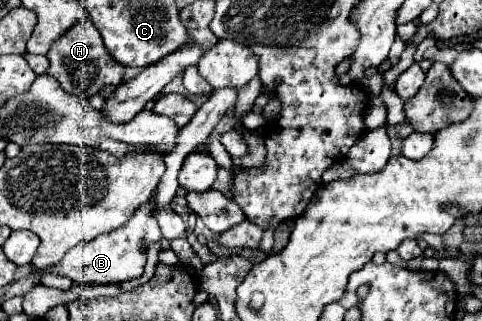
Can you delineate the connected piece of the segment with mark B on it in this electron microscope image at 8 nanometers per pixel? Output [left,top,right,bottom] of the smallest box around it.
[39,200,163,284]

